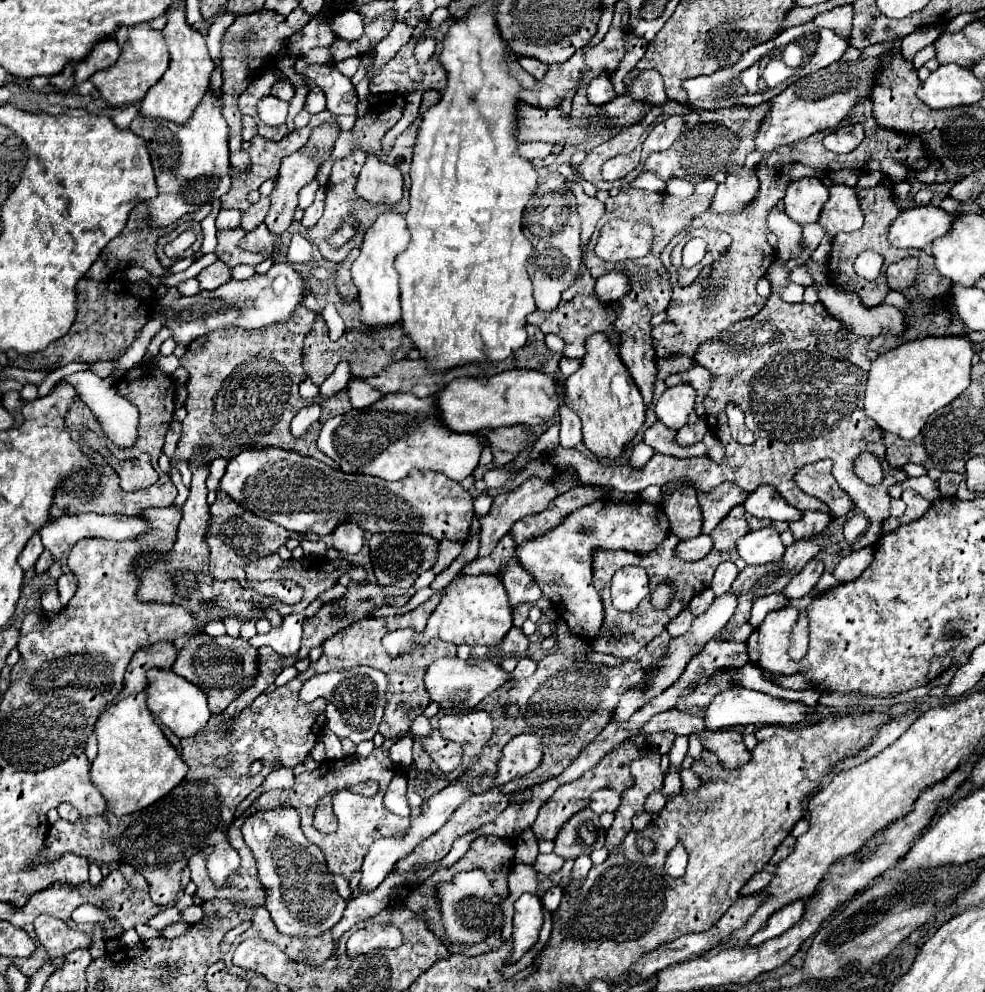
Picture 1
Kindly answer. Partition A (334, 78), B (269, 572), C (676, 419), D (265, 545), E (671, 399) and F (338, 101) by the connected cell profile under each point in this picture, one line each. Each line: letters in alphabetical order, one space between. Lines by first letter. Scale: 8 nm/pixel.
A F
B
C E
D

